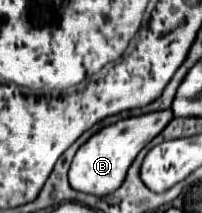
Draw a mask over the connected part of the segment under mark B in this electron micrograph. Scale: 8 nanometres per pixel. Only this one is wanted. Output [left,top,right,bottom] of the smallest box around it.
[69,108,173,196]

